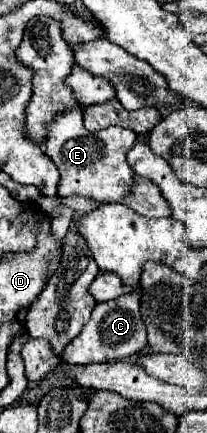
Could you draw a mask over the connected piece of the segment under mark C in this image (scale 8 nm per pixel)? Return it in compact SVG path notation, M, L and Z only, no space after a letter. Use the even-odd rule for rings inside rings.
M138 292L120 296L110 302L96 304L92 310L90 320L82 328L82 332L66 344L64 348L64 362L68 364L94 364L94 362L118 362L130 358L144 350L148 344L146 340L146 326L140 316L140 296Z

